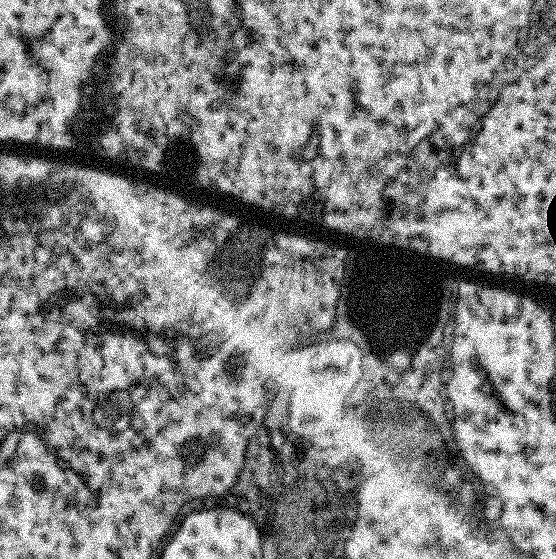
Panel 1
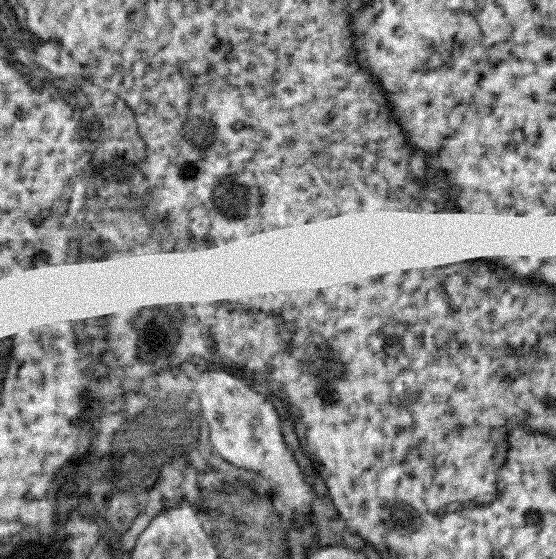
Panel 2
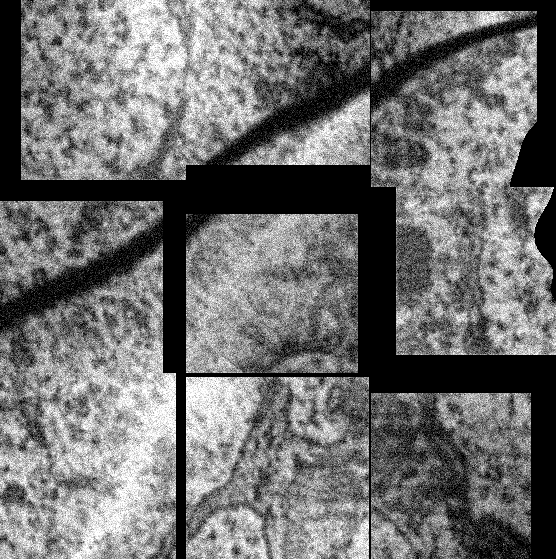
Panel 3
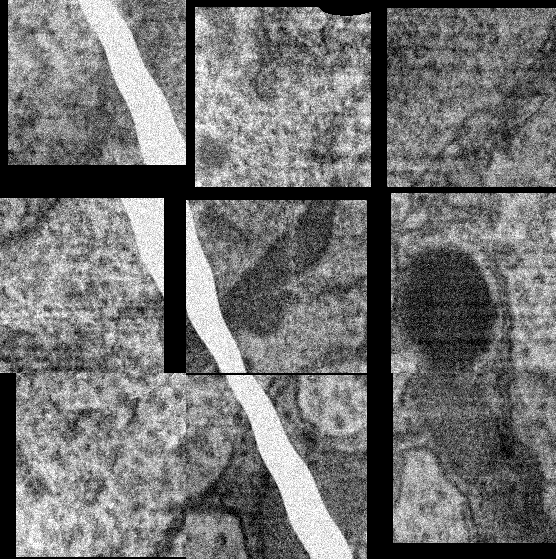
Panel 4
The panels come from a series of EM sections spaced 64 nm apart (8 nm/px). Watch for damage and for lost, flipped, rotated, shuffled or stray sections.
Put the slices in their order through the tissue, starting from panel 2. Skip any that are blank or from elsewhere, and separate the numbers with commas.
2, 3, 4, 1

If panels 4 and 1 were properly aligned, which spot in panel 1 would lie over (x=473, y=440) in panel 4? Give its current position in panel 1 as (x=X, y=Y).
(x=418, y=448)

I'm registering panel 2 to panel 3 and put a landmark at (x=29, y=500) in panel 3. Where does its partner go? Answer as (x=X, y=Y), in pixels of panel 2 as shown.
(x=518, y=521)

